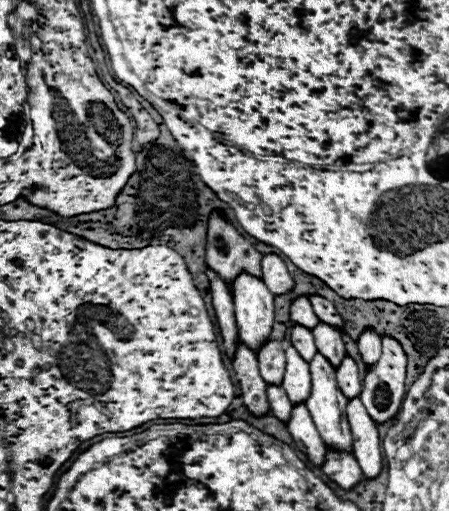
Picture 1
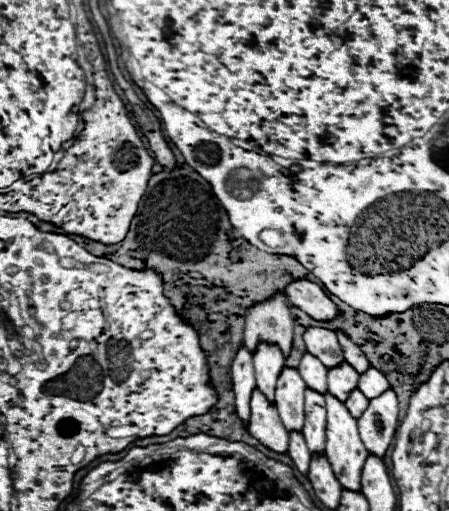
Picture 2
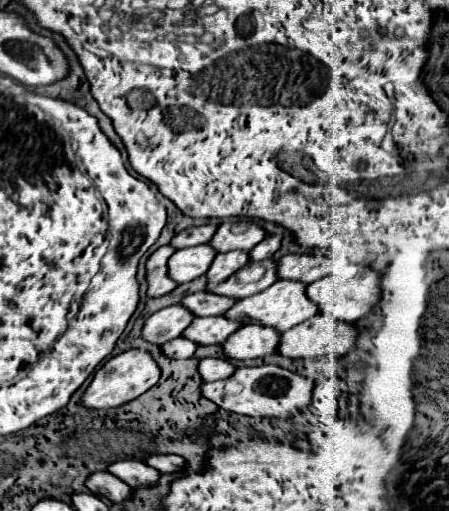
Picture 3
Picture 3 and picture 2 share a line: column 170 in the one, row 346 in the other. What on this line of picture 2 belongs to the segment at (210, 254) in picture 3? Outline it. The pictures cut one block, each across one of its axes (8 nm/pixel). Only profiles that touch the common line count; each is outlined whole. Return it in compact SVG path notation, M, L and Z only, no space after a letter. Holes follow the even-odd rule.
M258 344L252 356L256 370L256 386L274 404L276 380L284 368L284 354L276 344Z

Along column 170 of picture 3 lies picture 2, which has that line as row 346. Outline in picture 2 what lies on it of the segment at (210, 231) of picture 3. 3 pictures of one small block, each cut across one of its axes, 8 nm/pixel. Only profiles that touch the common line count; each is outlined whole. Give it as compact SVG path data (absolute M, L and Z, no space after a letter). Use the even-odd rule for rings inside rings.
M244 344L240 346L232 362L232 384L234 384L234 396L236 396L236 414L244 424L248 424L250 394L256 388L256 378L254 378L254 366L252 366L252 352Z

